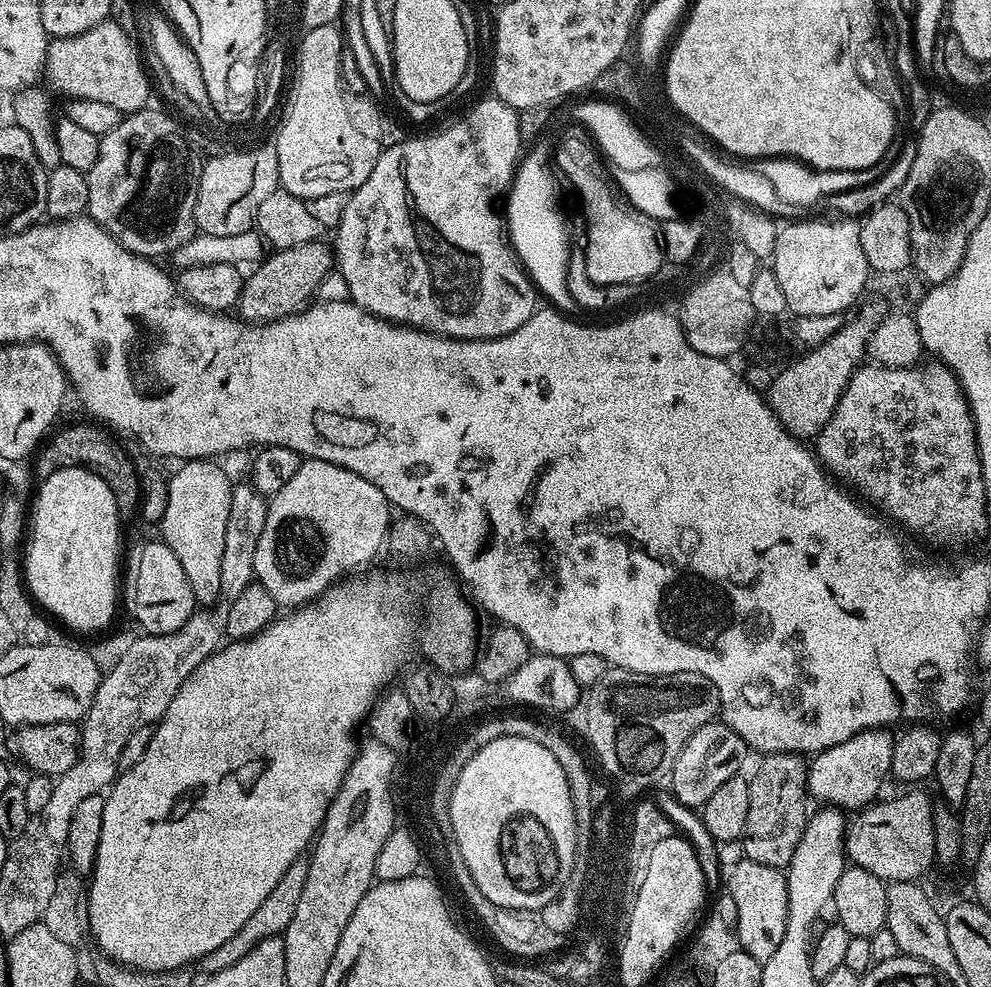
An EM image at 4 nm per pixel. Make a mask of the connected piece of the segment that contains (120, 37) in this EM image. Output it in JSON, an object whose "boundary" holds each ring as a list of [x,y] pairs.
{"boundary":[[[111,19],[102,21],[98,26],[70,38],[55,38],[49,43],[48,57],[44,63],[44,76],[64,98],[74,100],[93,100],[107,102],[115,106],[121,114],[141,111],[148,100],[148,76],[144,73],[144,64],[136,53],[133,37]]]}

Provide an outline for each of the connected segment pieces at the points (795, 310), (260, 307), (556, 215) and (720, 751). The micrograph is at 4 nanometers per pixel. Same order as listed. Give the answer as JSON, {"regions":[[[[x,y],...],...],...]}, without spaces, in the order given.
{"regions":[[[[855,219],[832,220],[829,224],[824,220],[802,220],[785,223],[777,231],[776,255],[770,260],[771,271],[776,274],[778,284],[786,296],[787,311],[796,316],[847,313],[865,295],[864,283],[867,282],[868,276],[870,277],[866,254],[862,254],[860,225]]],[[[318,239],[265,255],[249,271],[252,273],[244,276],[244,285],[235,306],[239,319],[247,320],[250,324],[268,324],[271,320],[281,320],[301,311],[313,299],[311,296],[319,291],[321,282],[333,271],[334,252],[324,243],[323,239]]],[[[532,152],[521,159],[517,169],[516,177],[512,180],[512,186],[507,193],[508,214],[506,212],[506,227],[516,250],[516,257],[524,265],[525,272],[535,284],[537,293],[544,296],[545,301],[551,302],[557,309],[564,310],[569,307],[570,297],[568,294],[568,250],[570,247],[570,228],[564,225],[564,216],[560,213],[560,200],[556,197],[556,180],[552,177],[553,169],[550,167],[550,156],[544,152]]],[[[723,722],[704,724],[693,734],[690,742],[682,746],[682,754],[672,767],[670,777],[670,791],[676,795],[678,802],[688,808],[697,810],[704,807],[706,798],[726,782],[726,778],[734,778],[741,771],[744,764],[744,755],[749,755],[748,744],[732,727]]]]}

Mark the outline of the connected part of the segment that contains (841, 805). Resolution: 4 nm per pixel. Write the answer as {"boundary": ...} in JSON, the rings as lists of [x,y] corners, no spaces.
{"boundary":[[[870,728],[817,753],[808,764],[809,797],[817,799],[817,803],[847,811],[862,810],[871,805],[877,799],[882,782],[887,781],[891,773],[895,735],[890,733],[889,729]]]}

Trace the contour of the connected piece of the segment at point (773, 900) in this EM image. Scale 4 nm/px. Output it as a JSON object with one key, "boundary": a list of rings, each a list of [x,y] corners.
{"boundary":[[[747,858],[732,866],[726,876],[726,892],[734,898],[735,905],[738,906],[735,939],[740,939],[739,947],[742,951],[761,962],[768,960],[770,954],[778,950],[782,934],[786,934],[787,881],[788,877],[781,869],[762,866],[762,862],[754,862]]]}

